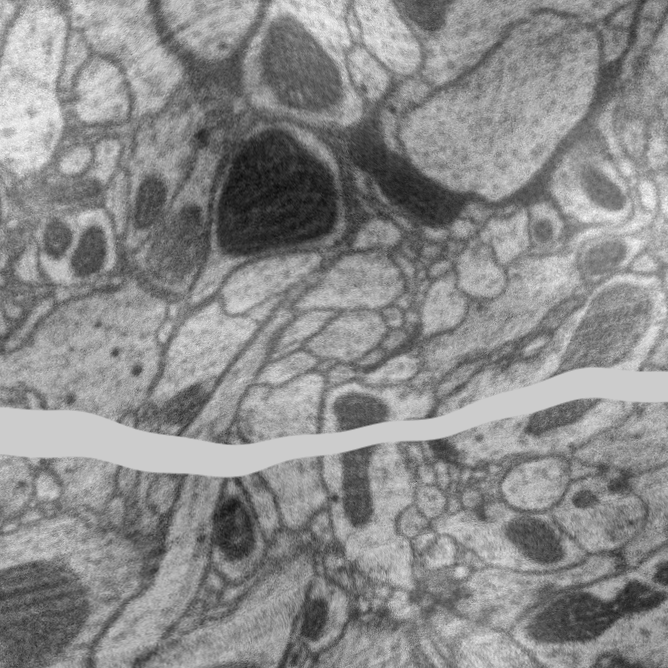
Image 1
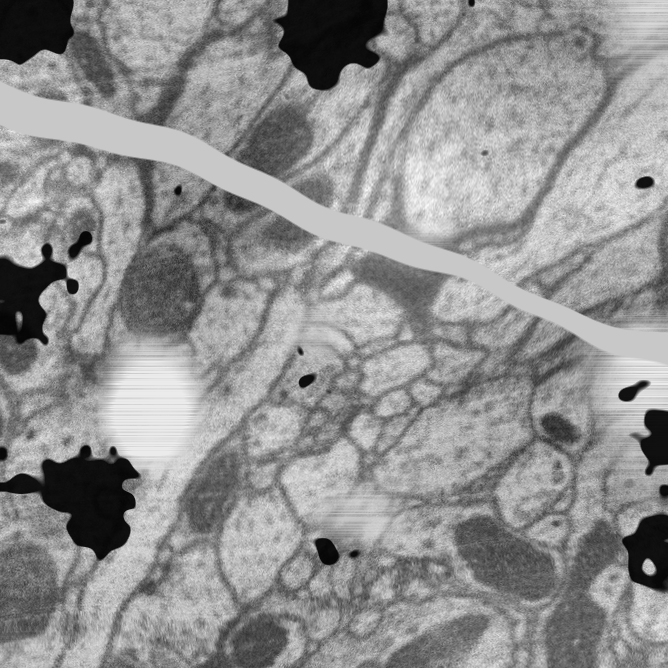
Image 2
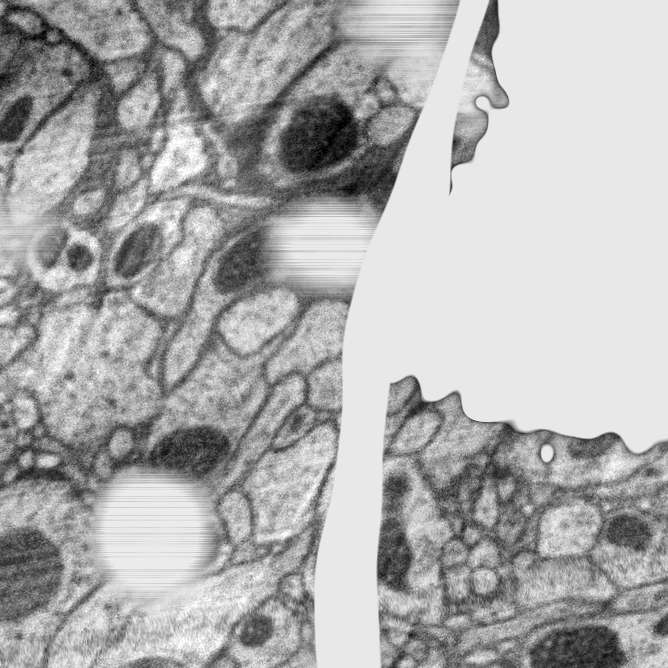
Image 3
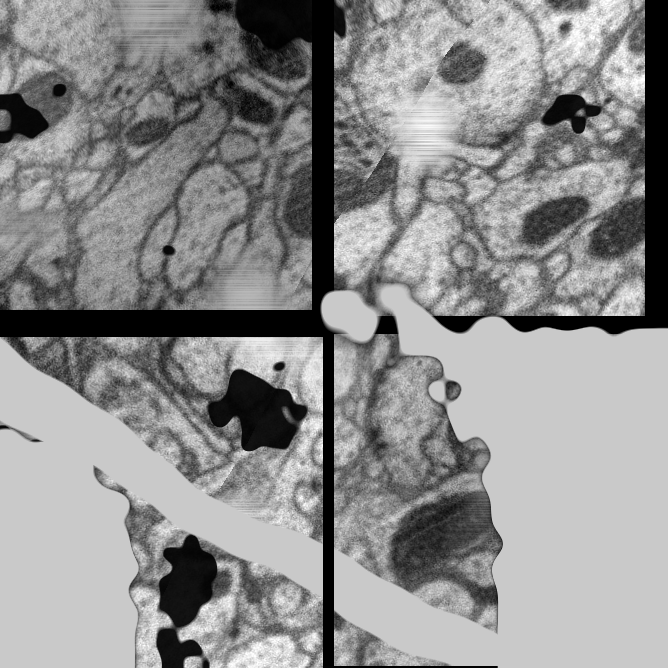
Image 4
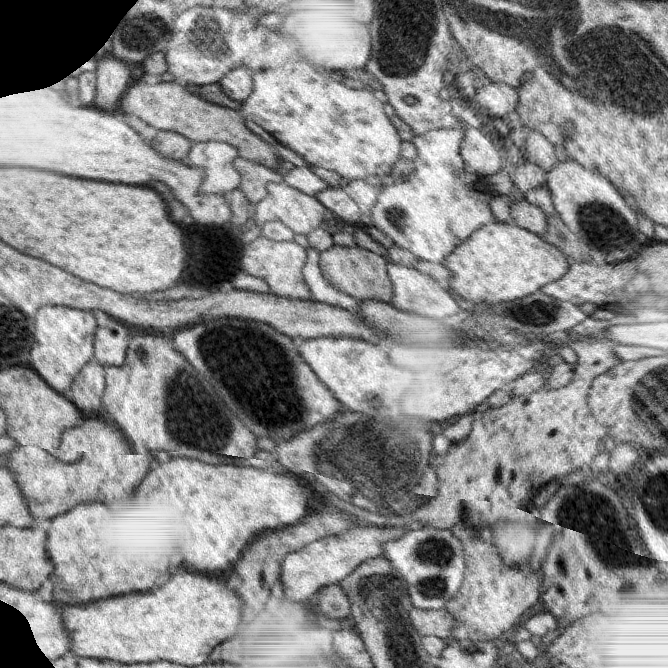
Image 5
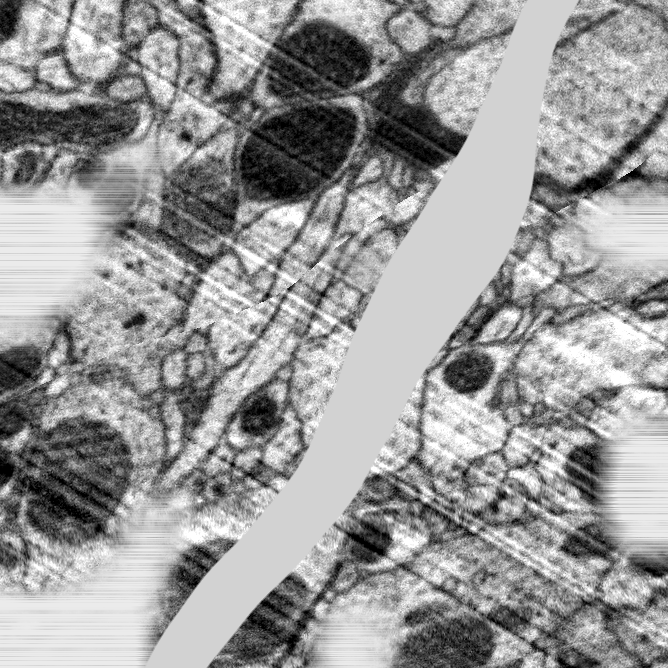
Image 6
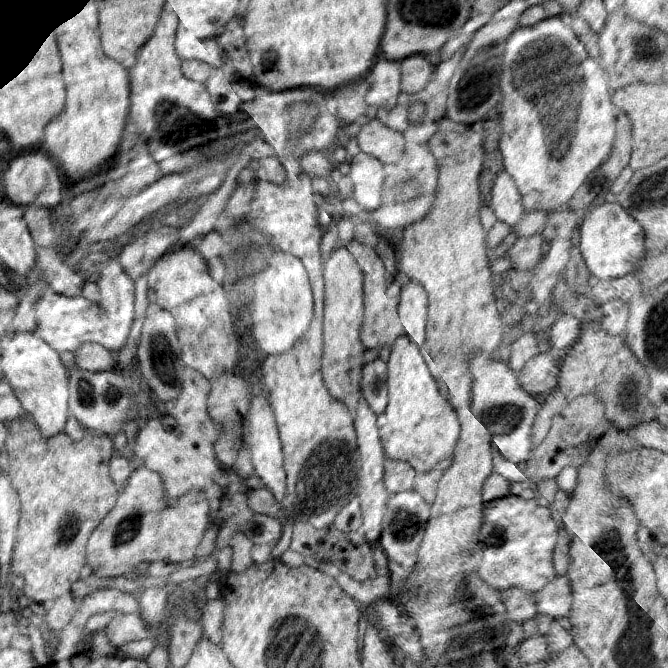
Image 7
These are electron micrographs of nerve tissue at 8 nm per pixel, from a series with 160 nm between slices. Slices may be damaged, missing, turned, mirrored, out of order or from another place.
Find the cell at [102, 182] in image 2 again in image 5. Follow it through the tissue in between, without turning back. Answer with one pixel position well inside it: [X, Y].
[303, 572]

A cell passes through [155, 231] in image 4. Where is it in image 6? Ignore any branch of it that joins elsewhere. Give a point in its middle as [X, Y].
[499, 326]

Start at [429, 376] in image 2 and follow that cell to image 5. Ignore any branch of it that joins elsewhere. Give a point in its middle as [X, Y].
[256, 174]

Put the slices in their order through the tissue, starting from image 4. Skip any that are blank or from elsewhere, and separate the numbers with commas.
4, 7, 3, 1, 6, 5, 2

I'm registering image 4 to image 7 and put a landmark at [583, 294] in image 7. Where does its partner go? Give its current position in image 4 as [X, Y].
[17, 199]

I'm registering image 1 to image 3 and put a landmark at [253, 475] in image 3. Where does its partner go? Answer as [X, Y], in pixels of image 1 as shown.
[246, 406]

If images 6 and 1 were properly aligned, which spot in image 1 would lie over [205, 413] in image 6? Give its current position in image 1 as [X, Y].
[174, 534]

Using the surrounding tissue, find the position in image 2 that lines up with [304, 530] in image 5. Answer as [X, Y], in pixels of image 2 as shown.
[157, 179]

